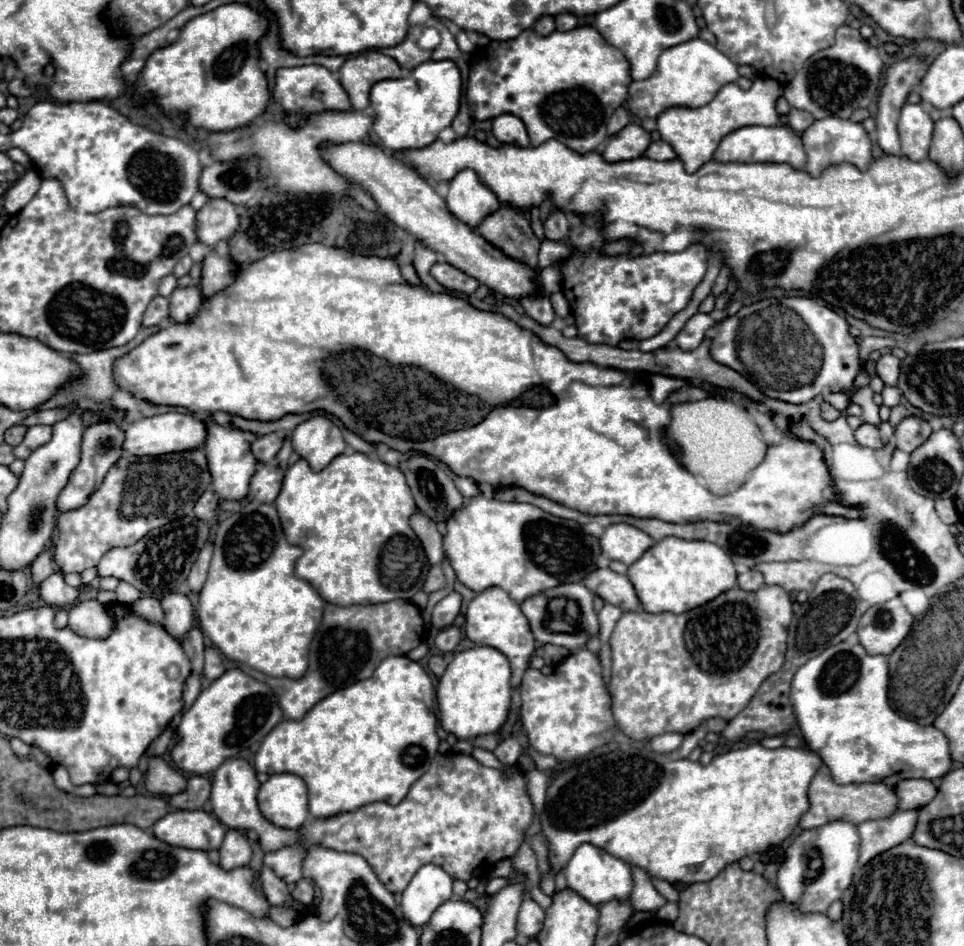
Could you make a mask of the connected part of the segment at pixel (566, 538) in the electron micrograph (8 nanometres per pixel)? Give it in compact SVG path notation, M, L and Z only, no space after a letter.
M484 496L468 500L468 504L462 510L454 512L454 516L446 522L444 552L450 558L450 564L456 570L458 580L464 586L474 590L476 594L498 586L506 590L518 604L528 600L528 596L538 596L540 592L546 592L560 584L582 582L584 576L588 576L588 572L600 568L598 540L586 534L580 526L572 526L570 522L556 518L532 504L486 500Z

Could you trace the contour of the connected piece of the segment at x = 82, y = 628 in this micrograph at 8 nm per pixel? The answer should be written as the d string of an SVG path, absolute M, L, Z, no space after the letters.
M86 600L76 604L68 612L68 626L86 638L108 638L114 628L114 620L108 614L106 606L98 600Z

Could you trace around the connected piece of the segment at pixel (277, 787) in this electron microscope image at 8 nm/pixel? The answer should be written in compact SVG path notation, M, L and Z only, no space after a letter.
M272 774L258 792L258 808L278 828L296 830L308 820L308 790L296 774Z

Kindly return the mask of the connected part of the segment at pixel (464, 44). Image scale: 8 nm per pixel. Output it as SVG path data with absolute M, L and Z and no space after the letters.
M460 30L460 32L456 34L456 42L458 42L460 50L466 52L466 54L474 54L474 50L478 48L478 46L472 42L472 38L468 36L468 32L464 32L464 30Z

